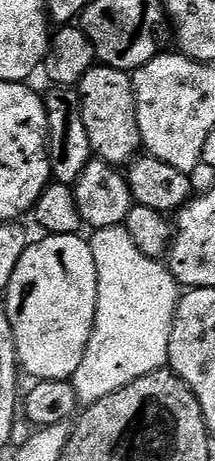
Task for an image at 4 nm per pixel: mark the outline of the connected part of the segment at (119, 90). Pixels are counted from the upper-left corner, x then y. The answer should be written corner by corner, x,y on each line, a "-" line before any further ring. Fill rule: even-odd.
97,64
90,72
86,72
86,76
82,76
78,84
78,93
82,124
86,124
86,136
90,136
93,155
117,168
131,163
137,153
135,150
139,151
142,146
132,74
127,70

